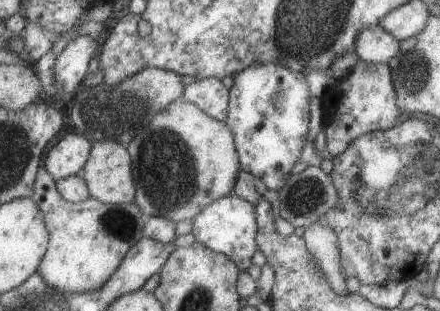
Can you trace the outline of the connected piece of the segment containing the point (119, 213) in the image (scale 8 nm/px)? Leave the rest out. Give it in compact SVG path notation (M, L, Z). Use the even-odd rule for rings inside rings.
M41 167L37 171L37 178L33 183L33 196L32 199L41 209L44 217L44 223L49 233L49 244L47 253L43 257L38 269L43 281L49 287L53 287L59 293L89 293L101 288L105 285L105 281L112 277L125 255L129 253L129 249L143 238L143 229L148 217L145 216L141 209L135 203L109 205L97 201L93 197L85 199L79 203L71 203L65 199L57 191L56 182L51 178L51 175L46 171L45 167Z

